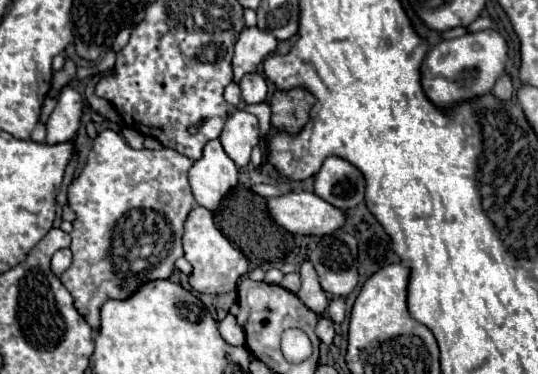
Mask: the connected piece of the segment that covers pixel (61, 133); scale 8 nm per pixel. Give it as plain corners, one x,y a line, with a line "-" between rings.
64,85
58,103
46,123
48,135
46,135
46,143
62,143
62,141
70,141
78,127
80,127
80,117
82,117
82,95
72,87
72,85

